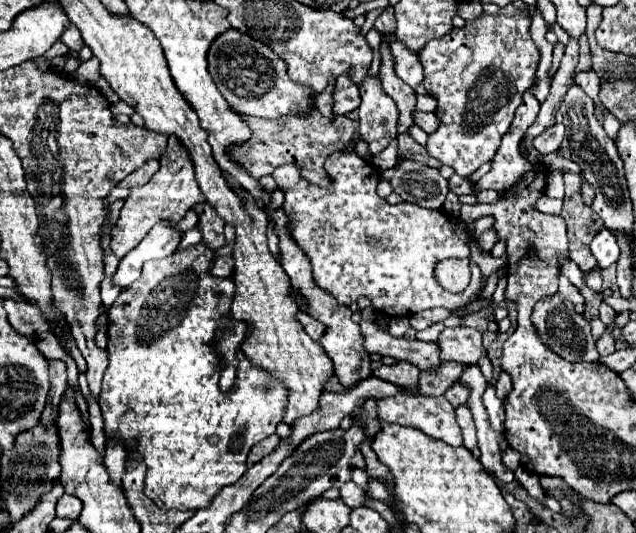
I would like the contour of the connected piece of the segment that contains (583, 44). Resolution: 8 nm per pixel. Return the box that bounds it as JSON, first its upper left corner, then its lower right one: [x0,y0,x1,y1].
[577,37,591,71]

